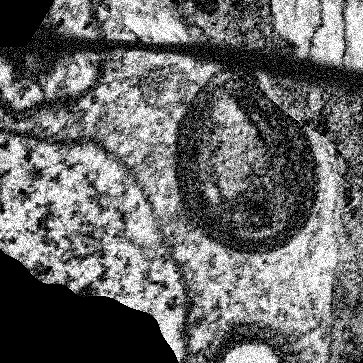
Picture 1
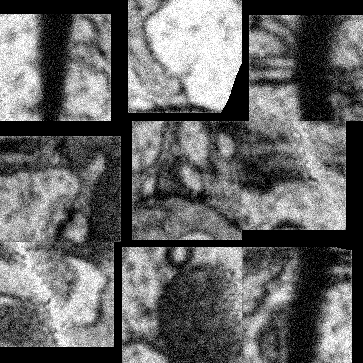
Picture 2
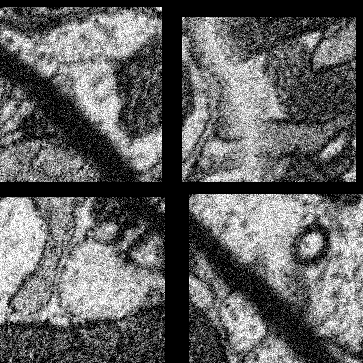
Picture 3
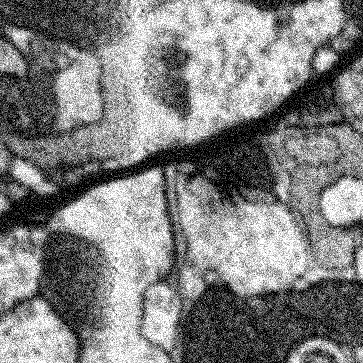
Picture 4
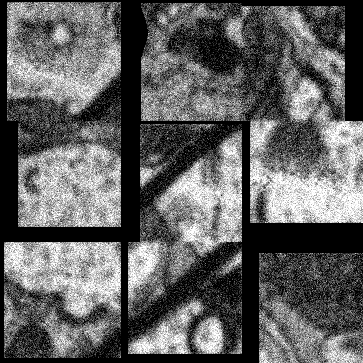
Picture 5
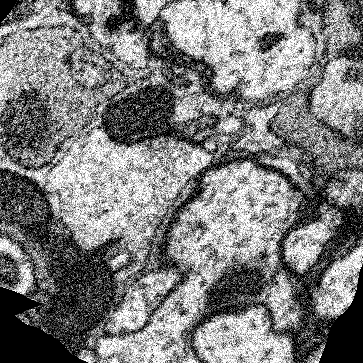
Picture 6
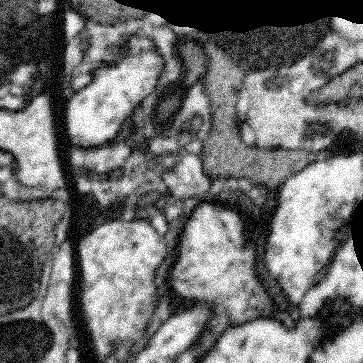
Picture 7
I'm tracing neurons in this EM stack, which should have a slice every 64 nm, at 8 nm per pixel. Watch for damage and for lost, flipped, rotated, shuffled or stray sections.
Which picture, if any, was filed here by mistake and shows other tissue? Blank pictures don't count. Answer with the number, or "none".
1

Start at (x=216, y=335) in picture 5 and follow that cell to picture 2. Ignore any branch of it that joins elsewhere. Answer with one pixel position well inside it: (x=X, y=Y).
(x=179, y=253)

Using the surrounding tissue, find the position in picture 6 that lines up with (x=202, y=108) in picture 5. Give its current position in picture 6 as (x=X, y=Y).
(x=79, y=70)

